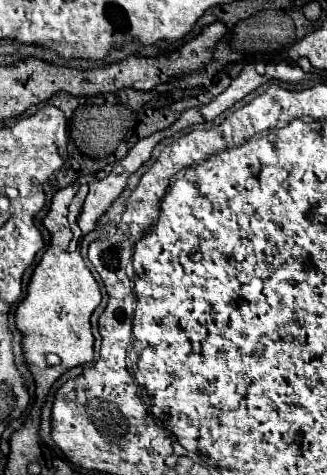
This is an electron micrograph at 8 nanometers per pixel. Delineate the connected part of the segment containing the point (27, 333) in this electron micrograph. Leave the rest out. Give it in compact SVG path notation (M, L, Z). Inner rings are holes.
M78 180L54 194L50 212L44 218L44 226L52 234L52 244L44 252L40 264L36 266L30 278L26 298L16 308L16 328L22 332L22 354L26 364L30 366L36 384L34 392L38 400L46 400L50 386L62 372L92 362L94 358L94 336L90 330L90 316L100 304L102 294L94 276L86 268L80 252L68 252L68 242L72 240L72 230L68 224L68 206L76 196L80 184L82 182ZM48 352L58 354L60 364L52 368L46 366L44 356Z

